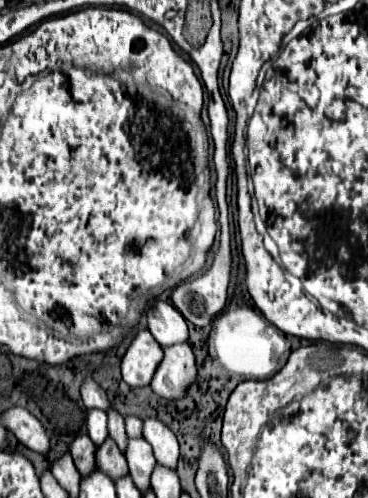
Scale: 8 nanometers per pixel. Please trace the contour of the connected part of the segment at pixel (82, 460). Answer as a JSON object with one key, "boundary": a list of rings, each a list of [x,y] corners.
{"boundary":[[[87,434],[77,436],[77,438],[71,442],[69,452],[71,452],[73,460],[75,460],[77,470],[79,470],[83,476],[85,476],[85,474],[89,474],[89,472],[93,470],[93,466],[95,466],[95,460],[93,460],[95,444],[89,440],[89,436],[87,436]]]}

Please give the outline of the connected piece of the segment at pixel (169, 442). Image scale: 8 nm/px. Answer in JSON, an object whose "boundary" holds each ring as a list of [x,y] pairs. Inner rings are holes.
{"boundary":[[[149,416],[143,420],[143,438],[153,446],[155,458],[161,464],[169,464],[169,468],[177,466],[179,458],[179,444],[175,434],[169,430],[167,424],[163,424],[159,418]]]}

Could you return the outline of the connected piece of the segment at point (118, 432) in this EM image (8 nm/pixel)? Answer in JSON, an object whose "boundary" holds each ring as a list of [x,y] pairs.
{"boundary":[[[109,406],[109,408],[107,408],[107,418],[109,418],[109,436],[113,436],[113,440],[117,440],[117,446],[121,448],[121,452],[125,452],[127,434],[125,434],[123,416],[121,416],[113,406]]]}

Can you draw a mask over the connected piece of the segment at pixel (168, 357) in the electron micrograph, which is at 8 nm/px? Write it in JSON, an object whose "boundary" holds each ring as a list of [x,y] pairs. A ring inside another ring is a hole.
{"boundary":[[[187,342],[163,346],[163,360],[153,374],[151,388],[161,398],[177,400],[185,394],[185,388],[195,380],[195,376],[195,356]]]}

